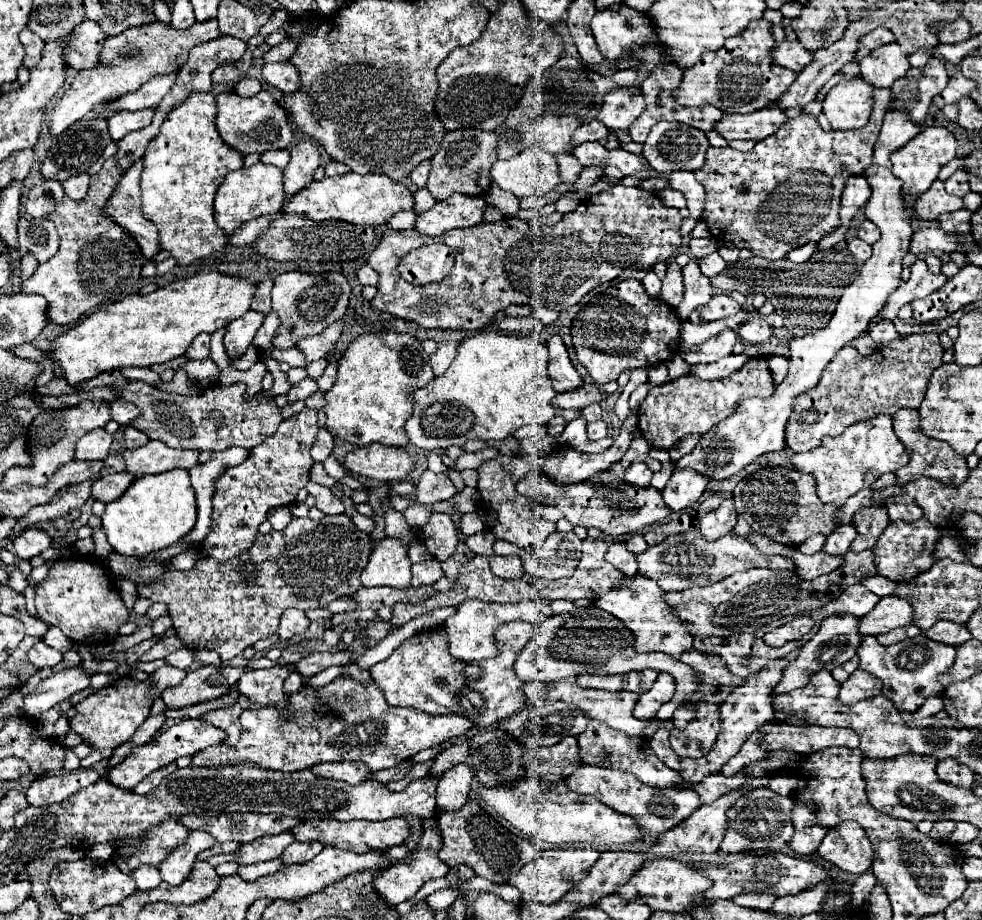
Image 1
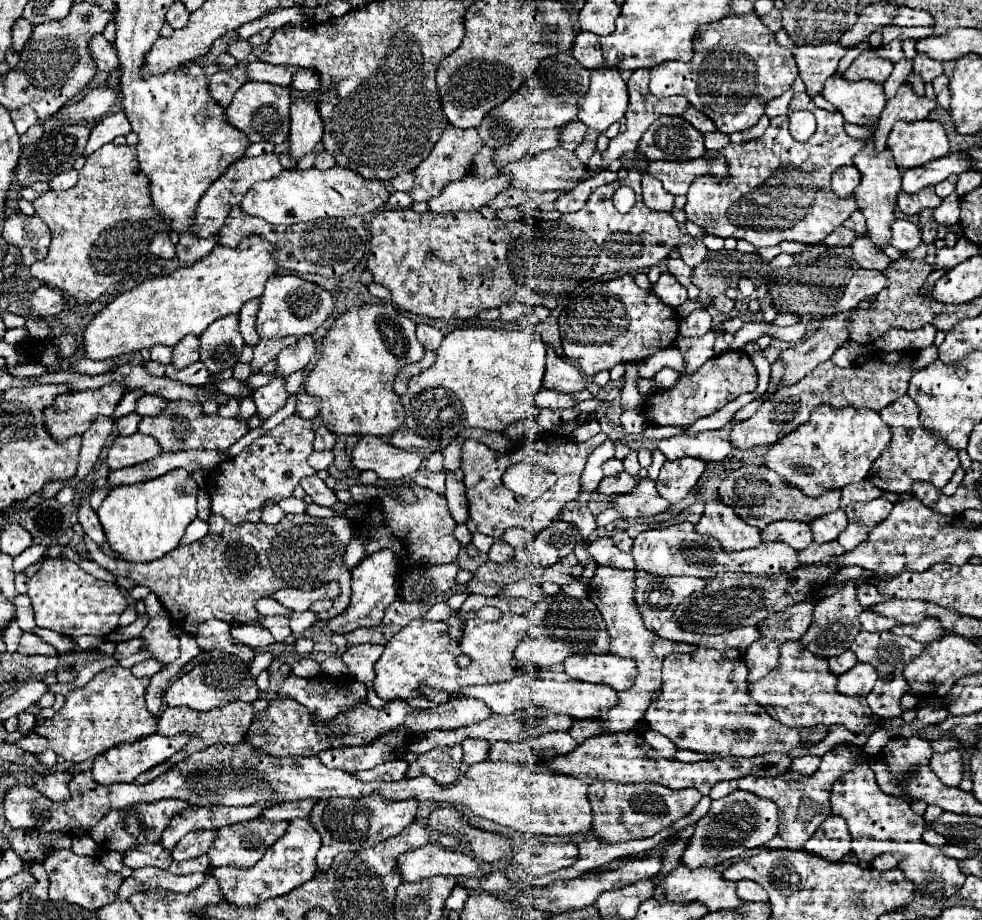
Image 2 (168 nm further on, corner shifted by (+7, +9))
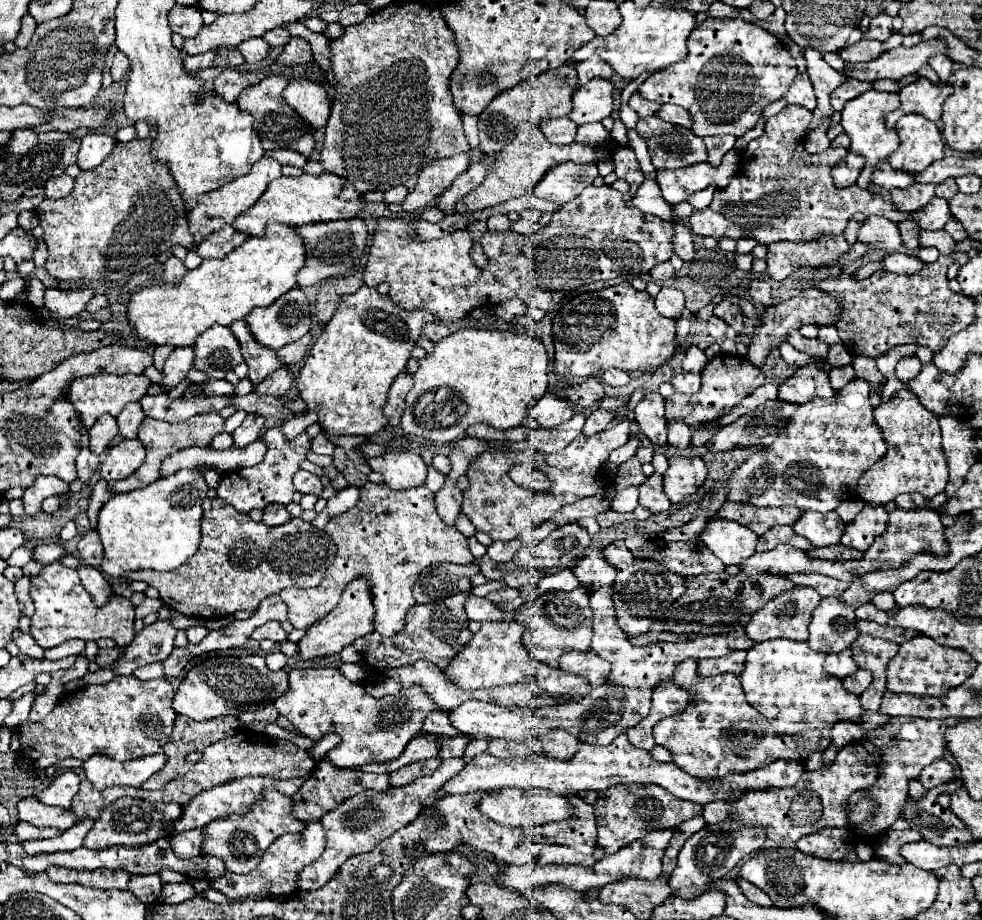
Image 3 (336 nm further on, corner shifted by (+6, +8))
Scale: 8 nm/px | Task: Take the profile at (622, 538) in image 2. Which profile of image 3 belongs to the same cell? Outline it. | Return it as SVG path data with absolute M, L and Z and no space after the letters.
M616 541L616 543L608 545L608 547L604 549L604 559L606 559L612 567L618 567L620 563L632 563L632 561L636 561L636 559L632 557L632 553L626 549L624 541Z

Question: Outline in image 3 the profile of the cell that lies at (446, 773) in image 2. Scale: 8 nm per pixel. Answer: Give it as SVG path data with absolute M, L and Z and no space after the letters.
M430 758L418 761L418 763L410 763L410 765L406 765L406 767L398 769L398 771L394 771L394 773L390 773L390 785L392 785L392 787L404 787L404 785L412 783L414 779L432 773L440 764L441 760L438 758Z

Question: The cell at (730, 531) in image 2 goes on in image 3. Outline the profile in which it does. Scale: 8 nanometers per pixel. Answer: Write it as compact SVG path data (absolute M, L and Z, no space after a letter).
M710 519L700 533L700 541L724 563L740 565L742 559L754 555L758 537L744 525L726 519Z

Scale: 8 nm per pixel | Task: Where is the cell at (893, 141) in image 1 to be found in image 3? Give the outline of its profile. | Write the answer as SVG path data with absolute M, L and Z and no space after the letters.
M916 79L914 83L906 85L898 95L902 105L886 117L886 125L892 129L896 121L906 113L918 113L924 115L930 121L938 121L942 115L942 103L950 95L952 85L948 81L932 83L928 79Z

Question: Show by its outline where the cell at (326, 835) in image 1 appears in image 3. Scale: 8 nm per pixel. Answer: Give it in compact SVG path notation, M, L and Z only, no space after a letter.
M446 759L434 773L420 777L420 779L412 781L410 785L390 787L384 793L364 791L362 795L342 801L334 811L330 811L322 817L322 827L326 831L326 849L320 855L320 859L306 865L302 869L302 873L298 873L298 889L300 891L316 891L316 889L324 887L326 881L330 881L334 877L334 873L340 869L340 865L346 859L350 859L352 855L358 855L358 853L372 851L382 839L388 839L392 833L396 833L398 829L412 823L420 815L424 799L430 793L434 793L436 789L440 789L448 779L452 779L464 765L466 765L464 759Z

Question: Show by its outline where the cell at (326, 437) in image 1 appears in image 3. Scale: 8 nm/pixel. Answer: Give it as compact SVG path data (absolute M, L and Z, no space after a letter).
M318 433L318 435L312 439L312 451L314 451L314 453L320 453L320 455L332 455L334 445L326 439L324 433Z

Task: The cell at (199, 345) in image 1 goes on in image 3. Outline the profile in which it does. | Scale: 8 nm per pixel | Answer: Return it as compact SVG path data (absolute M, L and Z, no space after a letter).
M178 347L170 353L170 357L166 359L164 369L162 369L162 375L164 375L162 391L164 393L168 393L180 381L186 379L186 373L192 367L192 361L194 361L194 349L192 347Z

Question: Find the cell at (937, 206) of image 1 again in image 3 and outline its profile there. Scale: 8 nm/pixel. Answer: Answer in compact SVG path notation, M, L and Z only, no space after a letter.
M914 183L908 189L894 189L890 191L892 203L900 211L918 211L926 207L926 203L934 197L934 185L924 185L924 183Z

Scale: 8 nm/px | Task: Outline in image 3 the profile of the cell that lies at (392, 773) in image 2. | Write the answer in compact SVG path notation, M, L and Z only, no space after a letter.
M320 761L314 775L302 785L302 789L294 795L294 815L300 821L320 821L320 817L328 811L332 811L338 803L362 793L362 791L386 791L390 789L388 775L374 775L374 773L364 773L364 771L352 771L352 769L338 769L326 761Z

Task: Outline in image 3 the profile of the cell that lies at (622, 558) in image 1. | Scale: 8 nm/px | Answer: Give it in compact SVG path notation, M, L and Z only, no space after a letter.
M600 549L590 551L586 557L582 557L580 563L572 569L572 573L580 581L580 585L590 593L598 587L612 585L616 579L616 569L606 563Z

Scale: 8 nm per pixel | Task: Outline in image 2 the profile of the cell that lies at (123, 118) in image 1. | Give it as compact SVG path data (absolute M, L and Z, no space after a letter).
M115 112L115 114L105 116L97 126L91 128L91 136L89 136L89 142L85 148L85 156L93 154L103 144L113 142L113 138L117 138L117 136L127 136L129 132L131 132L131 126L129 126L125 112Z

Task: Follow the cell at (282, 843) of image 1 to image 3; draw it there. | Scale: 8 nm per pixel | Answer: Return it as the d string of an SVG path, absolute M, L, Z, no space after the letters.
M264 791L262 799L252 803L246 815L228 815L224 819L216 819L208 823L202 833L202 855L214 855L224 861L226 869L232 873L250 873L258 865L266 847L284 833L302 831L306 823L294 817L292 813L292 797L282 795L278 791Z

